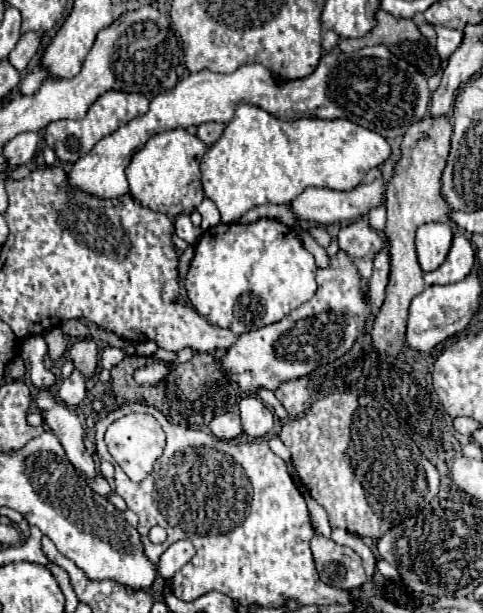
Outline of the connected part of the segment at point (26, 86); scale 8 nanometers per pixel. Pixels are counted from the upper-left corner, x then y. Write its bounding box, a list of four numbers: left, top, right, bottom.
[21,62,47,96]

